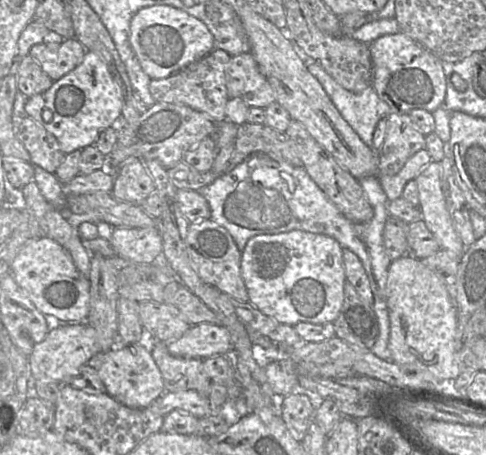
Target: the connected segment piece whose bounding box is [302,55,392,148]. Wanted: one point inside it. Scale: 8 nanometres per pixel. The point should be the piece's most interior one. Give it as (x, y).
(363, 111)

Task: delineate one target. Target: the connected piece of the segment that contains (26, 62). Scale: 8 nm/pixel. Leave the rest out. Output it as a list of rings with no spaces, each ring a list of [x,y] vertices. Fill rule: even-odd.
[[[30,55],[20,59],[16,77],[18,91],[28,97],[43,94],[54,82]]]

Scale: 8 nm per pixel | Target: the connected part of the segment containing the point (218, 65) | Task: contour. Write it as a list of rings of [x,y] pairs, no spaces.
[[[213,49],[206,56],[192,62],[166,78],[152,79],[149,90],[156,102],[186,105],[210,117],[215,123],[226,120],[229,98],[226,68],[231,56],[221,49]]]

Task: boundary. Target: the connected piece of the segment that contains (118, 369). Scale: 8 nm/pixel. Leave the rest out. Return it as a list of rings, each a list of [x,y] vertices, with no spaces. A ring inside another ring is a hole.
[[[119,344],[106,352],[94,355],[88,365],[98,371],[106,394],[126,406],[147,408],[166,392],[161,371],[148,344]]]

